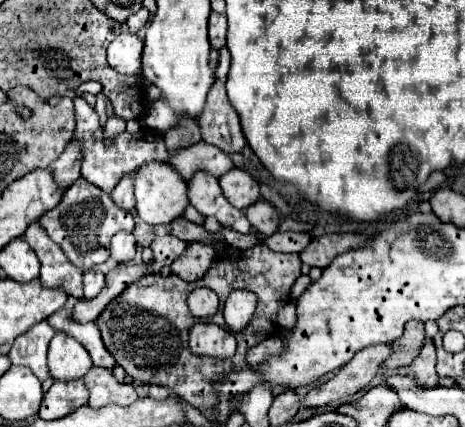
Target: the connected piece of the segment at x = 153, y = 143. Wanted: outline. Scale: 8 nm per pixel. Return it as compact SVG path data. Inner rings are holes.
M77 97L75 99L75 115L77 115L77 129L75 129L75 139L83 141L83 165L81 165L81 177L87 179L89 183L97 185L99 189L103 189L105 193L111 193L113 187L133 169L137 169L139 165L145 165L147 161L167 161L167 147L163 137L159 137L159 133L151 133L151 131L139 131L139 133L129 133L123 131L119 135L115 135L115 139L111 141L111 145L103 145L103 127L99 125L99 117L95 113L95 109L83 99Z

